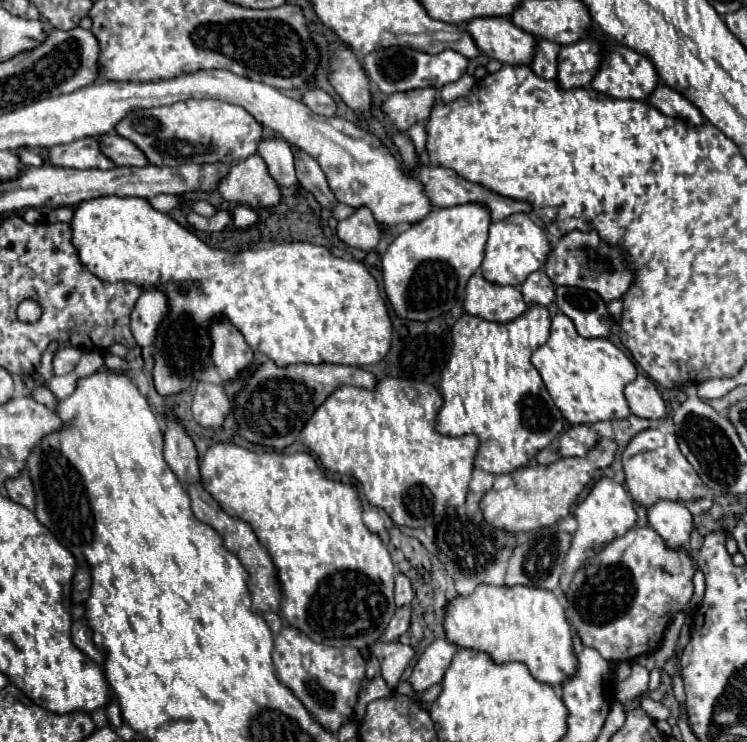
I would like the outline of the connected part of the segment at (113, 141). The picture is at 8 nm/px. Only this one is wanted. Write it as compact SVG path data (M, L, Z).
M118 134L98 136L100 150L108 156L116 166L148 166L146 156L126 138Z

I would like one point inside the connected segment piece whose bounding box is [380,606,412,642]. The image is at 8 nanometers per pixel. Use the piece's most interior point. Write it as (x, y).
(400, 621)

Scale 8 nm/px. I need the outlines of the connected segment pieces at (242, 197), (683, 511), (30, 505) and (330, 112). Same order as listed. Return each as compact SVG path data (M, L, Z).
M258 154L230 166L228 176L220 180L218 192L224 200L252 208L276 206L280 200L278 184L270 178L264 160Z
M658 500L654 506L650 506L648 522L672 548L684 546L690 540L694 526L688 508L674 500Z
M26 470L16 480L8 480L6 482L6 492L8 492L8 496L16 504L26 506L28 510L34 510L36 508L36 494L34 494L32 480L30 480L30 476L28 476Z
M308 88L308 90L304 92L302 102L304 102L312 112L316 112L316 114L320 114L320 116L334 116L334 114L336 114L336 102L334 102L334 98L332 98L328 92L320 90L320 88Z

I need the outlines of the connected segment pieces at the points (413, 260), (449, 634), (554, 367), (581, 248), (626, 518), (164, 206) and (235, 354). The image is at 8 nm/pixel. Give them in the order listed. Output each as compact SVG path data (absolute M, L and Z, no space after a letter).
M470 202L452 208L434 208L424 220L412 224L408 230L396 236L382 258L384 290L394 306L396 314L406 320L430 320L448 312L458 300L464 298L468 278L480 268L484 260L484 244L490 228L490 210L484 204Z
M480 584L470 596L456 596L446 604L444 614L444 630L446 638L460 646L460 648L472 648L482 650L492 656L496 662L522 662L528 666L530 674L546 682L550 686L564 682L570 678L576 670L576 658L572 652L572 630L564 616L564 606L556 598L554 592L544 588L528 588L528 586L492 586L492 584Z
M558 312L552 318L550 338L544 346L540 346L532 354L532 364L540 372L554 404L558 406L558 410L562 412L562 416L568 422L572 422L572 424L594 424L598 420L616 420L616 418L630 416L630 408L628 408L628 402L624 398L624 386L636 378L634 362L620 348L616 348L608 338L582 338L576 332L574 322L566 314Z
M574 230L570 234L562 236L556 242L556 246L552 248L552 254L548 256L548 262L546 262L544 270L554 284L594 290L606 302L610 302L614 298L622 298L632 284L632 270L626 268L624 256L620 254L620 250L602 242L596 232Z
M600 478L594 484L594 488L590 490L590 494L586 496L586 500L582 504L578 504L574 518L578 522L578 530L574 532L572 546L564 560L564 574L560 576L562 592L568 592L568 584L572 582L576 568L580 568L580 564L584 564L584 560L588 560L592 554L596 554L604 544L616 540L616 536L624 536L630 528L636 526L638 514L634 510L634 502L632 502L630 494L626 492L626 488L622 484L614 482L612 478Z
M160 194L150 198L150 204L160 210L160 212L170 212L172 208L176 208L176 204L180 204L180 196L172 196L172 194Z
M218 316L216 320L212 320L210 340L212 340L210 356L212 356L214 366L220 372L222 380L234 378L254 358L250 352L250 346L244 342L244 336L240 334L240 330L234 324L230 324L228 320L224 320L224 316Z

